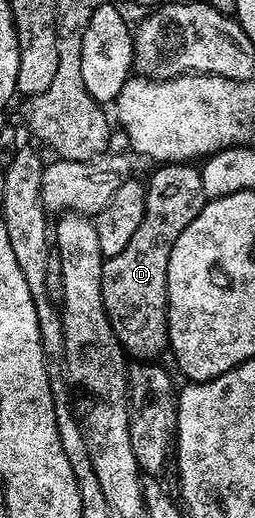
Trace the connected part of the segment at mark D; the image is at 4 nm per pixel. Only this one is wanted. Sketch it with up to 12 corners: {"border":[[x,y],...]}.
{"border":[[199,167],[146,180],[126,250],[105,259],[102,302],[125,353],[168,348],[168,263],[206,197]]}

